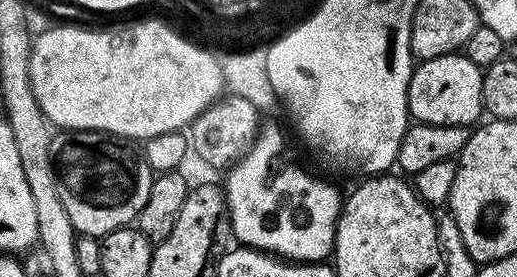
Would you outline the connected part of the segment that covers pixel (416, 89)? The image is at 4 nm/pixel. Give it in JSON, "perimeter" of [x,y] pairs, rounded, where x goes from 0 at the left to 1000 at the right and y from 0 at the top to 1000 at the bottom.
{"perimeter":[[[894,191],[820,213],[795,260],[787,310],[787,394],[797,433],[838,451],[911,458],[936,412],[932,285],[936,260]]]}

